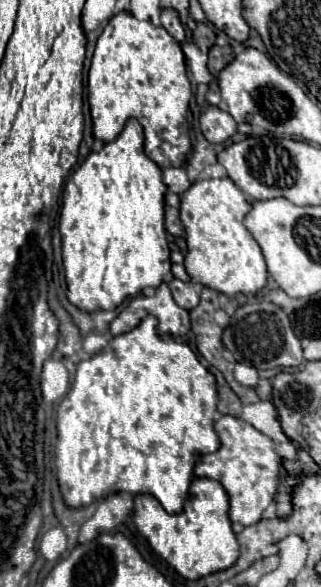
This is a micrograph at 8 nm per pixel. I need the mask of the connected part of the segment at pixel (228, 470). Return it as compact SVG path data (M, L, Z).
M219 417L215 421L215 433L221 439L221 447L215 453L203 455L195 463L193 473L195 477L215 479L225 487L231 503L231 521L241 523L245 527L253 525L261 519L261 513L267 509L267 505L273 501L273 495L277 493L279 477L283 470L281 459L275 452L273 441L239 417Z

